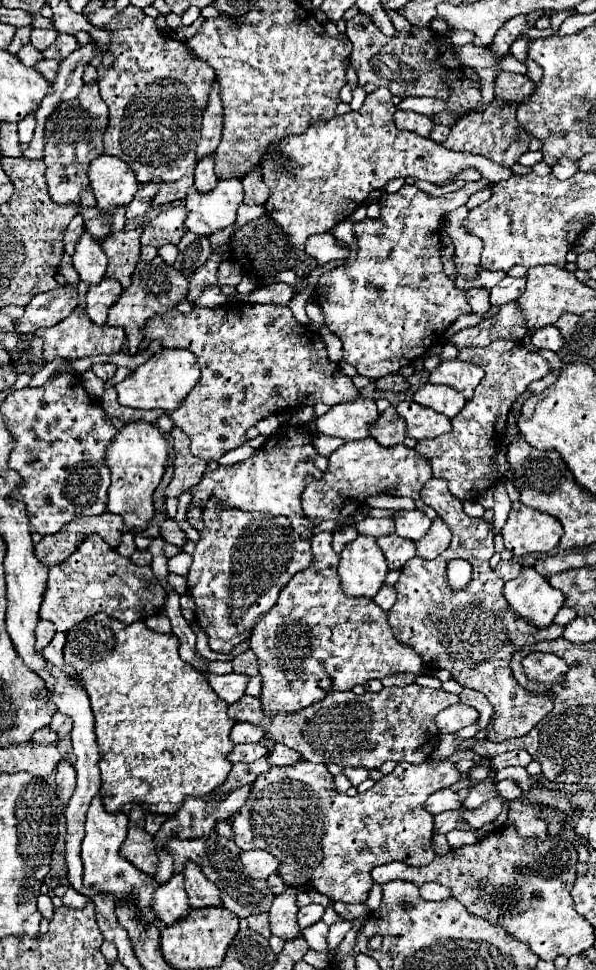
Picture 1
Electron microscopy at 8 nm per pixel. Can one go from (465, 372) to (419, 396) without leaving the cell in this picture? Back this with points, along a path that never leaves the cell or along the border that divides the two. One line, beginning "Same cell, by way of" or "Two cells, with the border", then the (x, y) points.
Two cells, with the border (428, 380), (430, 383), (433, 384), (450, 385), (450, 387), (454, 387), (454, 389), (457, 389), (467, 400)

